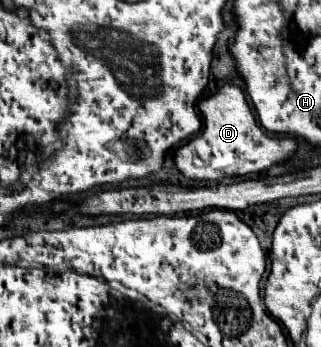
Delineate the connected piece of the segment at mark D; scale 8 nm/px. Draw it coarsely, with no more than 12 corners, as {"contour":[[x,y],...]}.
{"contour":[[223,86],[199,102],[203,132],[175,154],[187,178],[269,170],[295,150]]}

